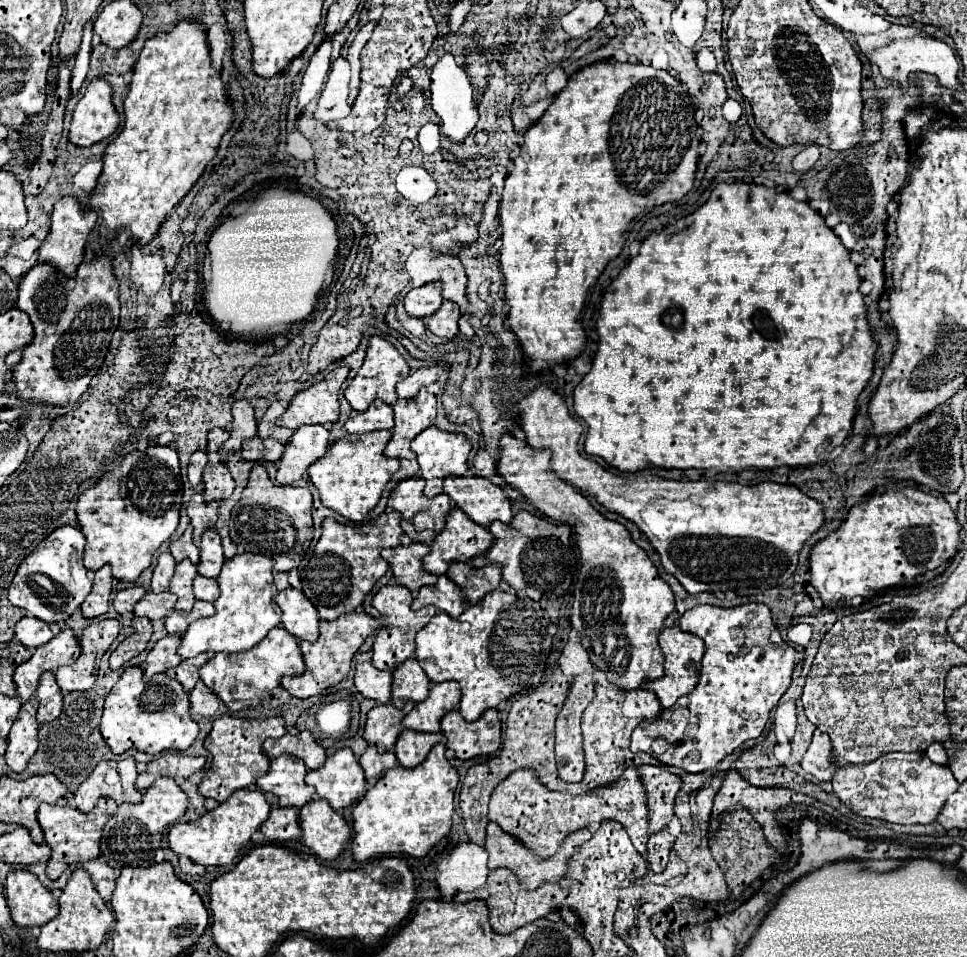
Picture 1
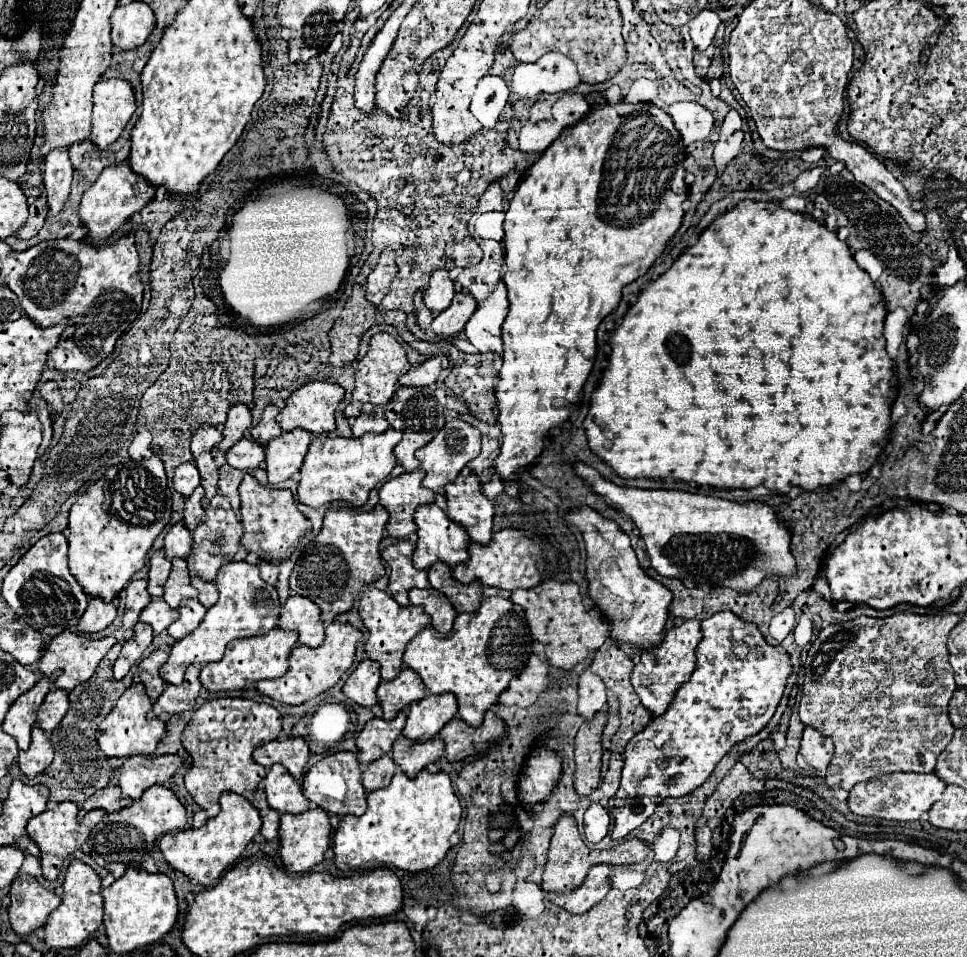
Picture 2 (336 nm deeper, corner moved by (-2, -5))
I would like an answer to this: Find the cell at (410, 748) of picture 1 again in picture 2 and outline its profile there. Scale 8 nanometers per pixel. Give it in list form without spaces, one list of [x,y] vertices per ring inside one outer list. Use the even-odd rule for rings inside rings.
[[[399,737],[393,743],[393,751],[391,751],[393,761],[409,777],[415,777],[429,763],[435,763],[441,755],[445,755],[445,745],[441,743],[441,739],[429,739],[425,743],[417,743],[417,741]]]

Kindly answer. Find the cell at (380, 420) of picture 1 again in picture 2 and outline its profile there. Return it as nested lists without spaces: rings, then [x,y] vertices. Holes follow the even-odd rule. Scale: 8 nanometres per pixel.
[[[365,403],[363,409],[361,409],[361,415],[355,419],[353,423],[353,435],[355,437],[361,437],[365,433],[383,433],[389,429],[389,423],[383,415],[383,409],[379,405],[371,405],[371,403]]]

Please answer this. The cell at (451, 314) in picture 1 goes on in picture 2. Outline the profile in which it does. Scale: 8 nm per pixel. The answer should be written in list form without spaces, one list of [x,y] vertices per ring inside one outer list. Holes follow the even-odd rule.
[[[455,293],[453,303],[433,319],[431,329],[435,331],[435,335],[453,337],[459,331],[463,331],[465,323],[475,313],[475,309],[477,309],[477,301],[471,295]]]

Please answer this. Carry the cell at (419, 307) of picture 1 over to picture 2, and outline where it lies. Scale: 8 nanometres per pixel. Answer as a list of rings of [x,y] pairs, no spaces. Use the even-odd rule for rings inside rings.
[[[437,269],[429,279],[429,287],[423,291],[423,301],[425,301],[427,309],[431,309],[433,313],[439,313],[439,311],[443,311],[443,307],[451,305],[453,295],[455,295],[455,289],[453,289],[453,281],[449,277],[449,271]]]

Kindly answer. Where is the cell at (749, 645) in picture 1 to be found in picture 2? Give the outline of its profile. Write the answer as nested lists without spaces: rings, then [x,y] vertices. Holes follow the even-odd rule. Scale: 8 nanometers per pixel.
[[[731,611],[717,613],[701,621],[703,641],[697,645],[697,667],[691,679],[681,685],[663,713],[663,717],[655,717],[649,727],[637,733],[625,747],[625,767],[621,773],[621,787],[615,797],[609,799],[609,809],[613,815],[613,833],[611,837],[621,841],[629,831],[637,829],[645,823],[655,807],[667,797],[683,797],[693,789],[701,787],[719,759],[745,737],[757,735],[773,717],[785,689],[785,681],[791,675],[791,661],[785,651],[769,645],[759,629],[751,623],[743,623],[731,615]]]

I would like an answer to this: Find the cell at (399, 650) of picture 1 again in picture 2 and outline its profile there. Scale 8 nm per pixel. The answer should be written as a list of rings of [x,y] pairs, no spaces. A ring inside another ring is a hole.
[[[369,587],[363,591],[361,601],[359,601],[359,615],[361,621],[365,623],[365,627],[369,629],[369,639],[363,643],[365,653],[377,661],[381,665],[381,679],[383,681],[391,681],[397,677],[397,673],[401,671],[401,663],[403,663],[403,651],[405,645],[425,627],[431,625],[431,617],[423,611],[423,607],[399,607],[397,601],[385,593],[379,591],[375,587]]]

